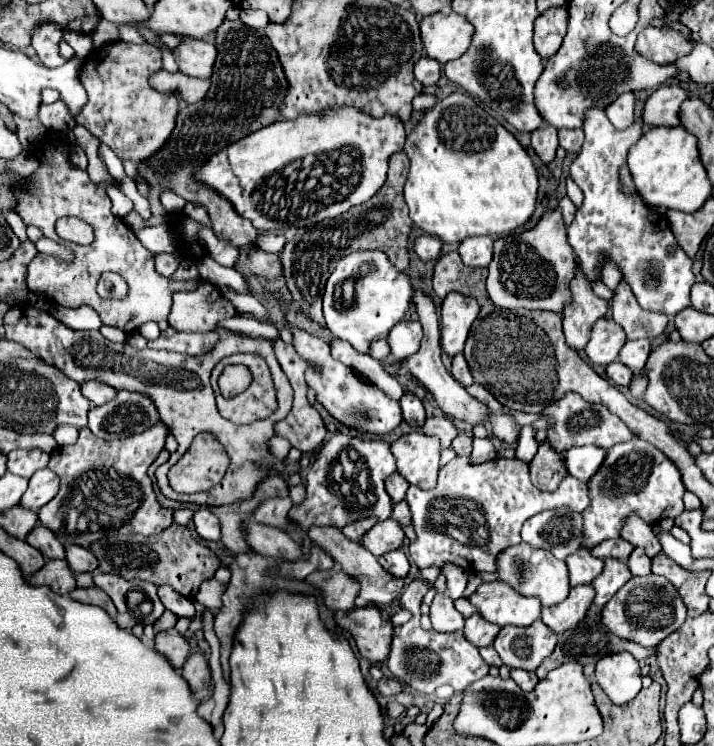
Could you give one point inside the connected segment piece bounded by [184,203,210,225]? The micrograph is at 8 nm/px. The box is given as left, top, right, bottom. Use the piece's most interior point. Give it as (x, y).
(191, 210)

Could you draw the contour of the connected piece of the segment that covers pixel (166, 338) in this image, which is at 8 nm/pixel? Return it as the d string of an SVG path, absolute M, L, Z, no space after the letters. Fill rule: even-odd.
M170 327L162 331L156 341L148 341L148 347L196 356L208 353L214 347L216 339L218 339L216 333L186 333L186 331L176 331Z

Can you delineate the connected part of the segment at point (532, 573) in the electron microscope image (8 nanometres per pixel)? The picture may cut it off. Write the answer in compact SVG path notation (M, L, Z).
M520 543L520 545L504 549L504 553L500 553L500 557L496 559L496 575L500 581L512 585L520 595L538 597L544 607L558 605L560 601L564 601L568 597L568 591L570 591L566 563L558 561L552 553L544 551L544 559L538 565L530 565L528 561L532 559L534 551L536 549L532 549L528 543Z

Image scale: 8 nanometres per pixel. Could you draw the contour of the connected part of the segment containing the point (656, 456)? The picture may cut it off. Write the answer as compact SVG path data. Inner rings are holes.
M638 437L608 449L604 465L596 477L588 481L588 487L592 503L582 513L588 549L596 547L604 539L618 537L626 515L632 511L636 511L650 525L664 517L678 517L684 511L684 483L680 479L680 471L670 459L666 459L662 451Z

